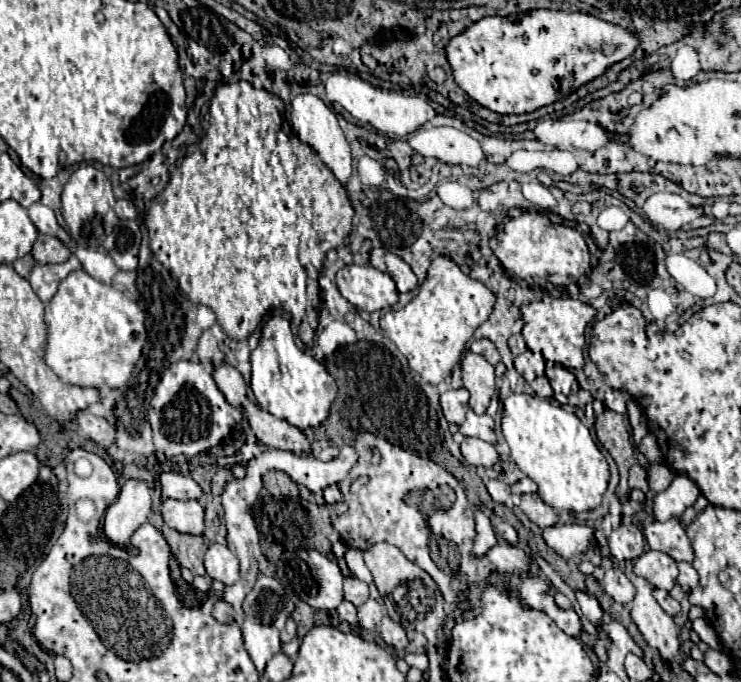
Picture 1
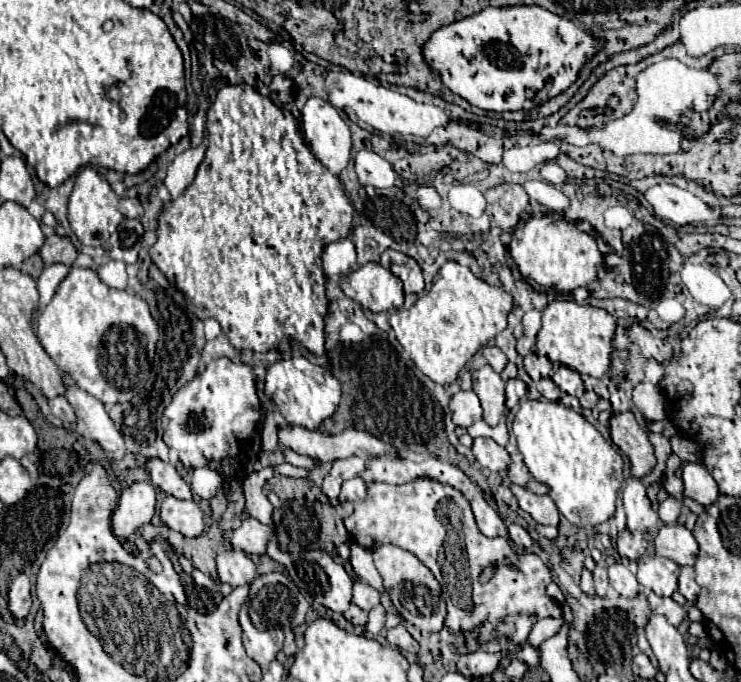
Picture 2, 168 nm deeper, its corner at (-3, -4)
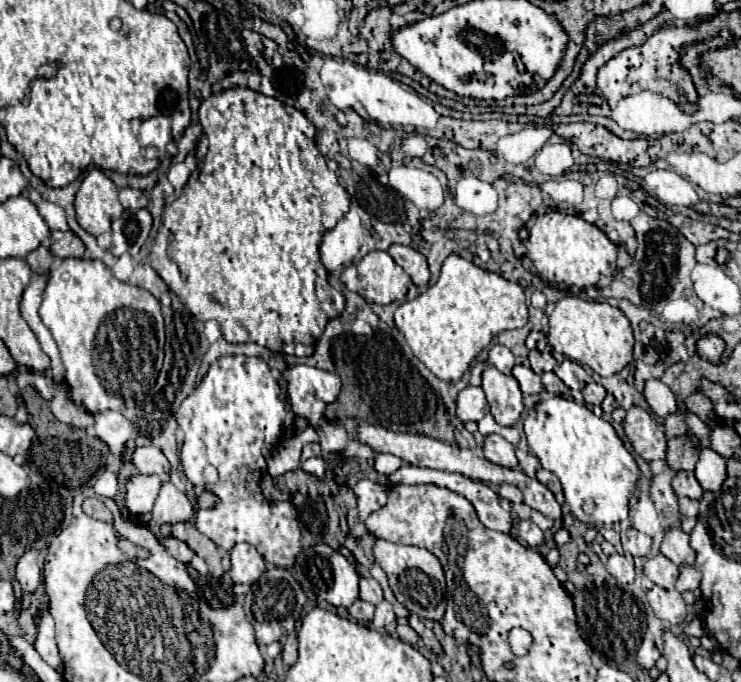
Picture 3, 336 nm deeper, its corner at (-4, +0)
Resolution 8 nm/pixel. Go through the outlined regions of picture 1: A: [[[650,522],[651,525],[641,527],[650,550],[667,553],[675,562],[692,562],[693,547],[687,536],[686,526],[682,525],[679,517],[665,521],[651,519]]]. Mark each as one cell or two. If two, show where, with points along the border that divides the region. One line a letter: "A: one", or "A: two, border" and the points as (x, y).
A: one

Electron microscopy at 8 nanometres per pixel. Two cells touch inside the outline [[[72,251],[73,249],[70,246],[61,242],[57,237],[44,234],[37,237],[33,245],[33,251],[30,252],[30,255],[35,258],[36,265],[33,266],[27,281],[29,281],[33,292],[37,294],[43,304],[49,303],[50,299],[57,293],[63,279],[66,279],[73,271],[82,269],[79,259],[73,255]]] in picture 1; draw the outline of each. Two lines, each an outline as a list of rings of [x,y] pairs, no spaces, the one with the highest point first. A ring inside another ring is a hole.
[[[40,234],[34,245],[30,255],[35,258],[35,262],[39,264],[57,264],[64,263],[73,254],[73,249],[61,242],[57,237],[51,235]]]
[[[73,254],[64,263],[39,264],[33,266],[27,281],[33,288],[33,292],[41,299],[43,304],[49,303],[50,299],[57,293],[59,285],[70,273],[82,269],[79,259]]]

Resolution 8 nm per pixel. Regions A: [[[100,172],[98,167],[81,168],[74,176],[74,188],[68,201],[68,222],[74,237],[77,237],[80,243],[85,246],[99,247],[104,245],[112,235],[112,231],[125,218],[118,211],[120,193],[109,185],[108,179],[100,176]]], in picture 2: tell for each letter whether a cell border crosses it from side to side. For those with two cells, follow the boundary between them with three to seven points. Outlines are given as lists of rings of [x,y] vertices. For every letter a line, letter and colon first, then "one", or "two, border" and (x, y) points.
A: one

